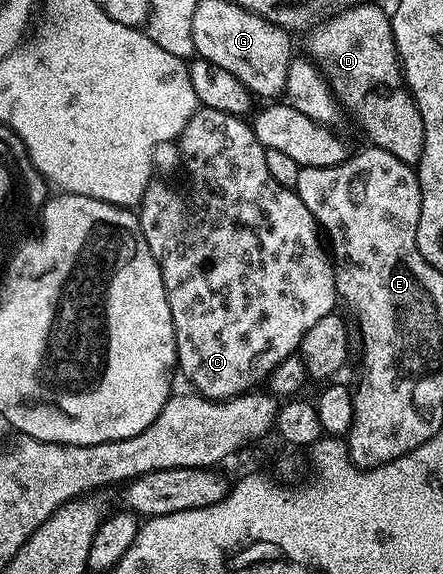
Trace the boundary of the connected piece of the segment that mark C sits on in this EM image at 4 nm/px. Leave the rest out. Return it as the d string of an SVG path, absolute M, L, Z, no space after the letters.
M198 107L188 119L176 144L181 168L186 168L186 177L190 180L190 186L186 190L173 189L172 186L165 185L158 179L151 180L136 212L144 239L164 279L164 291L168 295L168 307L172 311L172 323L176 335L177 368L195 385L191 386L201 396L208 397L212 401L226 401L229 397L239 397L241 393L257 390L261 386L258 384L261 381L263 384L270 373L276 371L276 367L280 367L284 359L288 359L288 355L301 350L304 335L308 335L308 330L315 325L316 319L324 319L324 315L335 312L337 305L334 304L339 304L340 298L338 284L334 278L334 262L324 244L323 234L320 232L319 223L312 215L312 211L304 207L304 203L291 186L276 183L276 179L268 175L262 144L256 139L253 128L243 118L233 117L224 111Z

